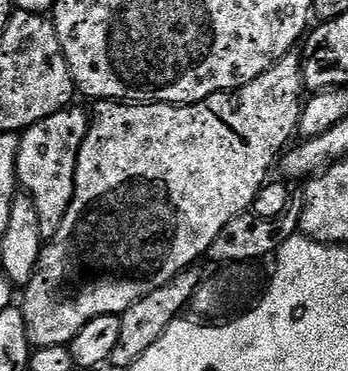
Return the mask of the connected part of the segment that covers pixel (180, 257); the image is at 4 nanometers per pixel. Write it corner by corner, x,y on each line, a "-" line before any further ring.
293,51
287,53
280,61
274,62
258,79
246,83
241,89
233,89
226,93
211,93
204,101
195,101
192,105
162,105
159,103
125,103
100,99
90,109
86,139
82,143
82,151
78,151
78,167
74,175
74,199
66,211
66,219
62,219
62,227
45,244
40,252
34,275
30,283
23,286
24,318
28,328
28,340
37,349
54,347
55,345
71,346
72,341
90,323
90,319
98,319
102,315
119,315
125,313
142,295
150,295
162,283
174,279
174,275
183,269
195,266
199,257
203,258
209,247
218,239
218,231
230,223
238,215
249,212
258,195
258,191
269,180
268,172
272,164
277,164
278,158
289,148
291,139
300,128
300,110
302,96
305,92
304,76
302,75
301,54

